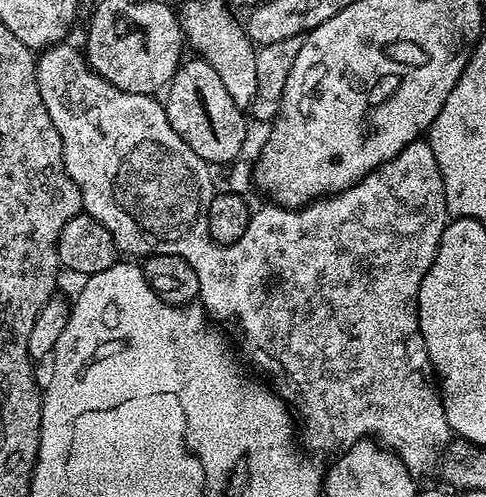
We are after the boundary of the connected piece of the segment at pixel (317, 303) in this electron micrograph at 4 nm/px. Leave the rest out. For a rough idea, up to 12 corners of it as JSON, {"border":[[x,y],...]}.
{"border":[[77,45],[36,60],[83,211],[177,256],[304,423],[413,476],[450,443],[415,140],[208,237],[213,169]]}

